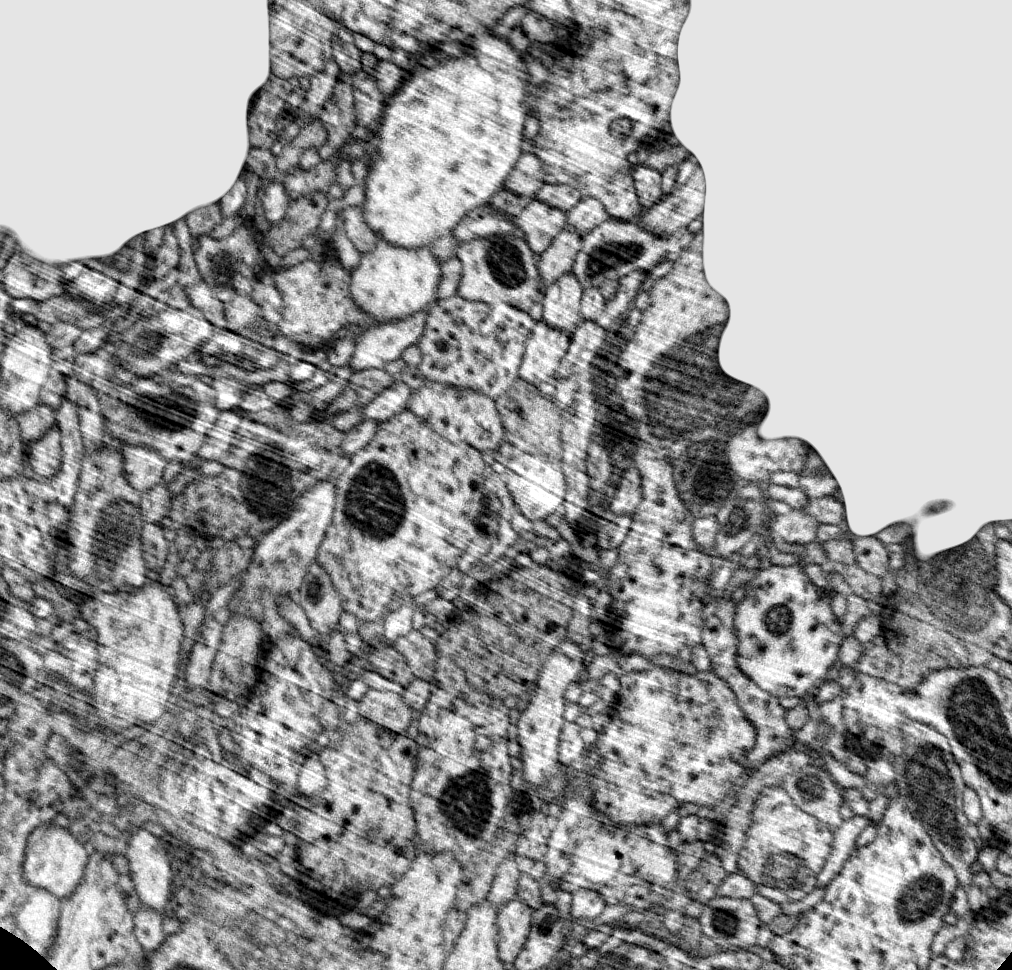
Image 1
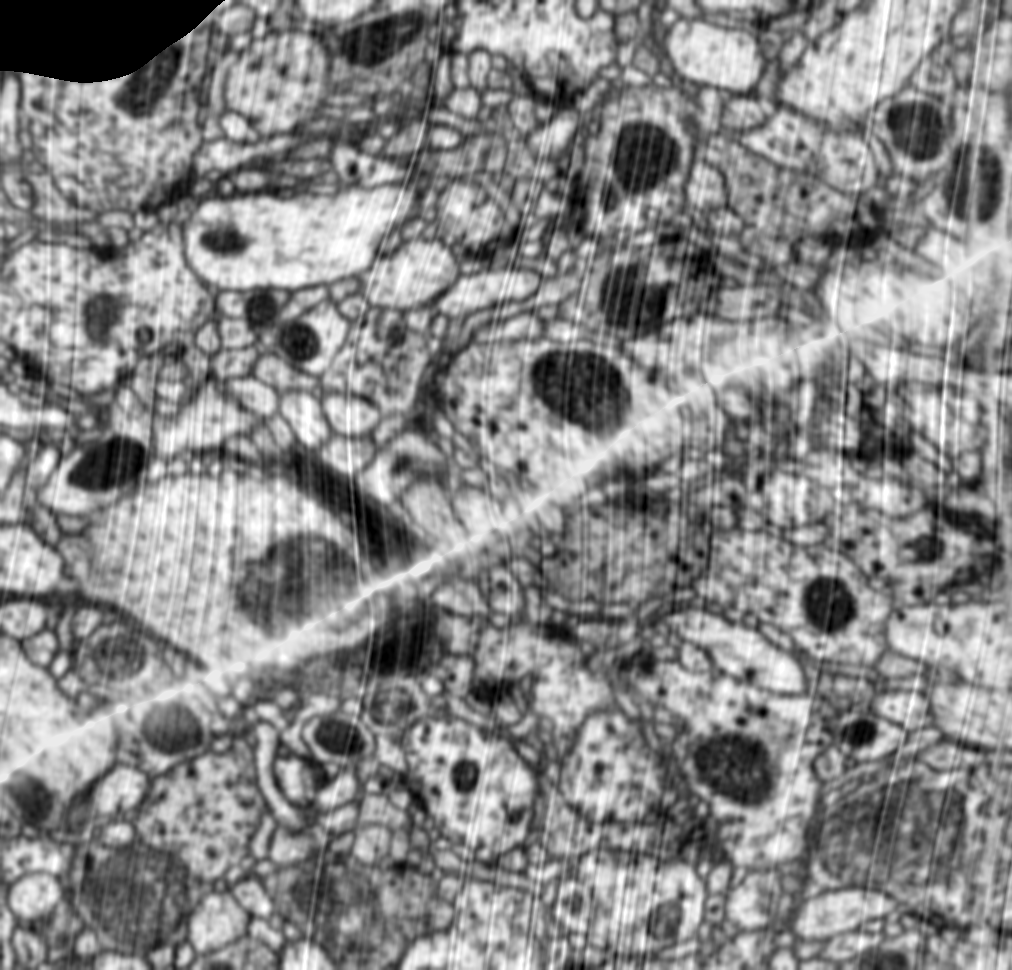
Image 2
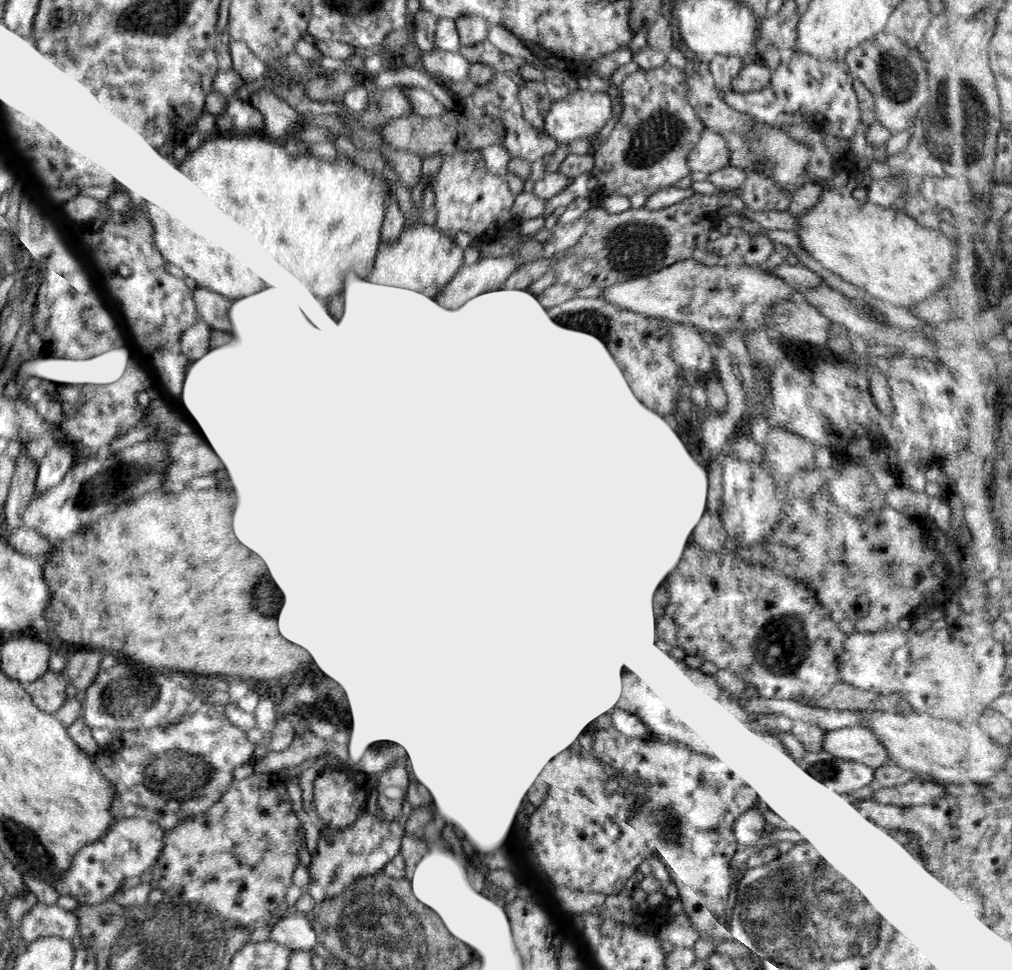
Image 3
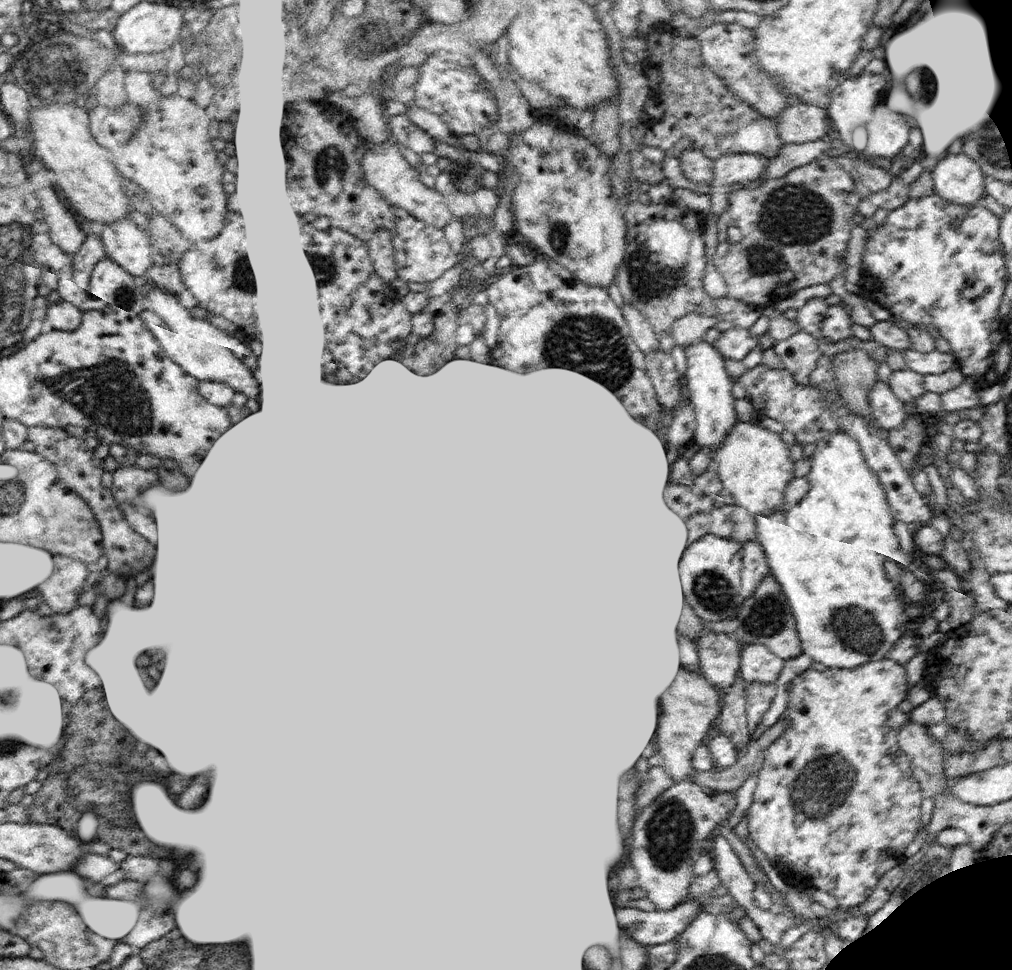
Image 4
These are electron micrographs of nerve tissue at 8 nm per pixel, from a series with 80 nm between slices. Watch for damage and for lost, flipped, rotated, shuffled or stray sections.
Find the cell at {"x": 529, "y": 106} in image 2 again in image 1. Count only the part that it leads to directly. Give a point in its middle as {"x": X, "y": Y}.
{"x": 204, "y": 300}

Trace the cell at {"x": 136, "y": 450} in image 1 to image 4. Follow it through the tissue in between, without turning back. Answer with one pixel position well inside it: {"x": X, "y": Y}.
{"x": 744, "y": 168}

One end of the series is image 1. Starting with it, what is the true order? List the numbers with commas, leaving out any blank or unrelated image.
1, 3, 2, 4

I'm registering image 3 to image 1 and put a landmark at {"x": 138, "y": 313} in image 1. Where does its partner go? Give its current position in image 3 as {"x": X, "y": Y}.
{"x": 589, "y": 78}

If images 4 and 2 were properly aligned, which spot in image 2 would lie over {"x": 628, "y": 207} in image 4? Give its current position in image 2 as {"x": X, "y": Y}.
{"x": 715, "y": 303}

